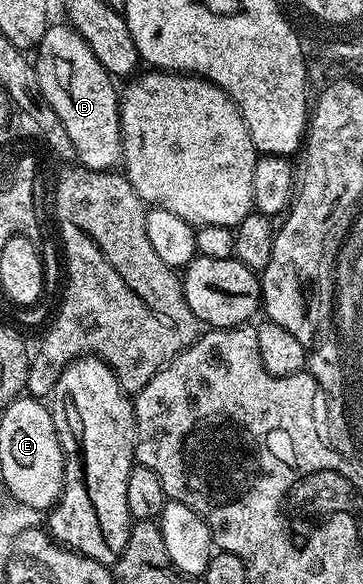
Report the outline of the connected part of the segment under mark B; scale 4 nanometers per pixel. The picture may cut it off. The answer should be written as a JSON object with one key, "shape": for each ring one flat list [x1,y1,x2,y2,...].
{"shape":[[54,22,49,26,43,33,43,41,35,49,39,89,43,97,47,97,51,109,59,113,59,121,63,121,63,129,67,129,67,137,71,137,71,148,74,152,77,151,78,157,81,158,80,166,90,171,108,171,116,168,123,159,119,91,113,88,114,76,110,75,107,69,103,69,103,65,99,65,99,57,91,53,87,41,83,41,83,37,72,25,62,23]]}

